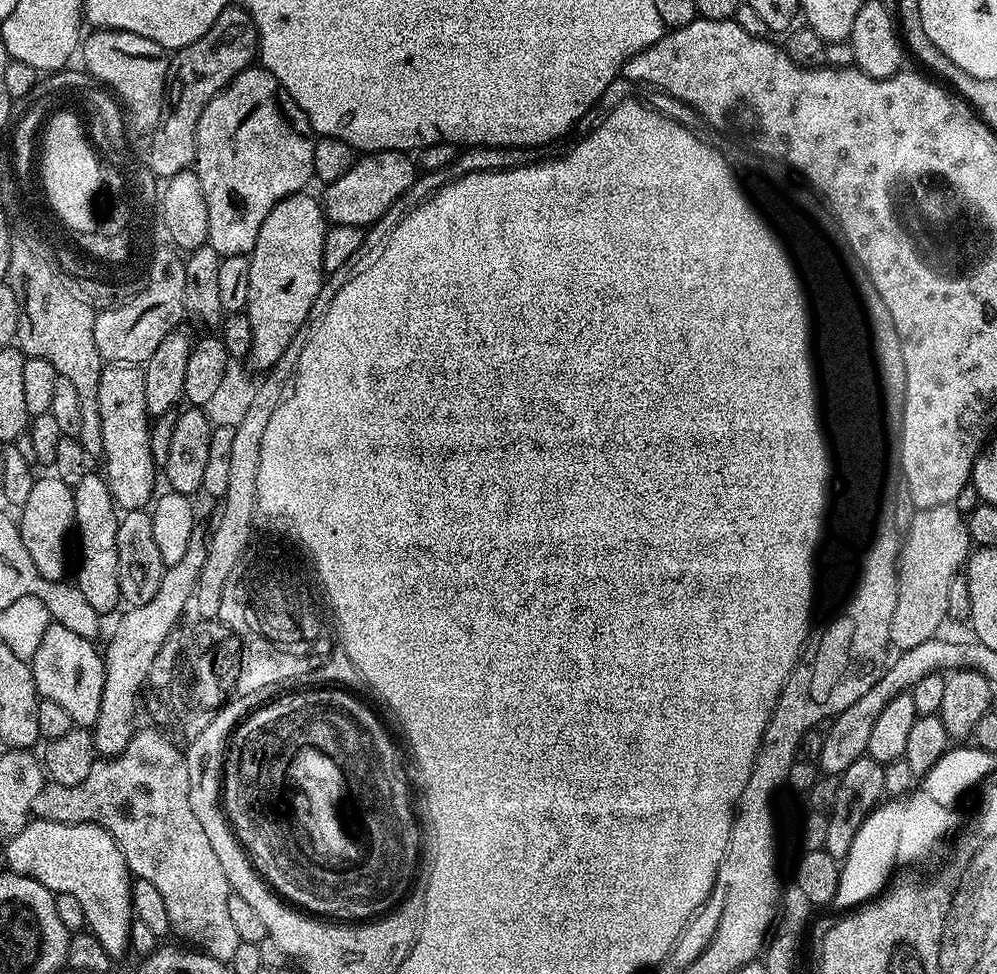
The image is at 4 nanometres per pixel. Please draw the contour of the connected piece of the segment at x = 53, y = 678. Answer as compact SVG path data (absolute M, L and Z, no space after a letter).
M52 622L46 634L42 634L42 642L30 661L37 692L43 699L58 702L58 706L64 707L78 728L91 729L102 706L104 657L101 649L94 645L91 639L80 637L65 626Z

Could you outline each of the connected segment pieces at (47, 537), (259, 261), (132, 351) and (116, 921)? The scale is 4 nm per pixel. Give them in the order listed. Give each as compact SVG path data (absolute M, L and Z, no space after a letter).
M55 474L47 475L41 475L34 482L30 498L26 498L26 502L19 509L18 525L22 542L29 550L31 561L37 566L38 572L46 579L63 581L70 572L68 536L70 540L76 527L73 485L62 482Z
M307 191L295 192L294 195L279 200L274 210L266 214L266 222L262 222L258 230L258 242L250 253L250 286L246 313L253 331L253 346L246 356L248 360L252 359L254 367L264 368L263 370L274 367L278 358L286 354L286 346L290 346L290 342L301 335L303 328L300 327L307 322L308 315L314 312L316 296L326 279L322 248L329 225L326 223L321 201L308 195Z
M175 247L155 249L154 255L150 260L151 271L155 274L156 280L149 279L147 284L136 296L117 303L117 308L108 308L105 312L102 310L96 312L96 321L94 322L94 346L98 346L98 354L101 361L111 362L113 364L135 364L143 366L146 361L158 350L158 345L166 334L173 332L181 323L180 319L185 319L184 299L186 298L186 270L184 269L185 257L181 255Z
M29 819L27 826L19 832L11 833L8 845L4 848L4 856L8 859L7 867L20 876L29 876L42 886L49 888L54 894L65 892L74 894L78 903L86 913L86 925L106 946L113 958L120 958L129 951L130 930L134 913L132 911L132 882L133 877L128 871L128 863L114 838L106 829L97 824L63 824L49 820Z

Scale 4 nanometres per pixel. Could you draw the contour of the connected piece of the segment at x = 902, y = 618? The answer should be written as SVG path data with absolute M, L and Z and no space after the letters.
M943 504L911 513L912 521L904 532L896 561L896 601L888 639L893 649L905 652L933 639L944 624L944 615L949 615L950 582L965 567L970 555L968 526L959 510L952 504Z

